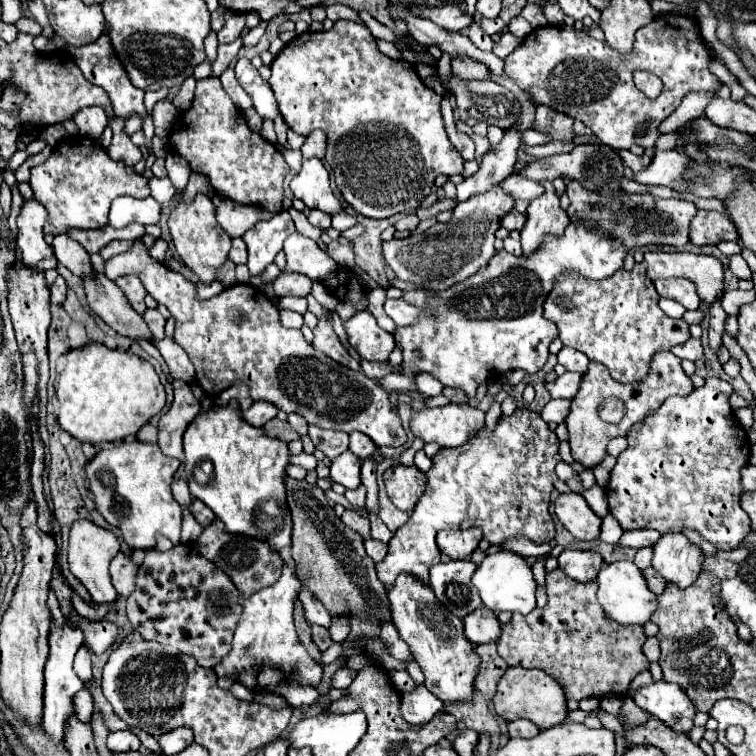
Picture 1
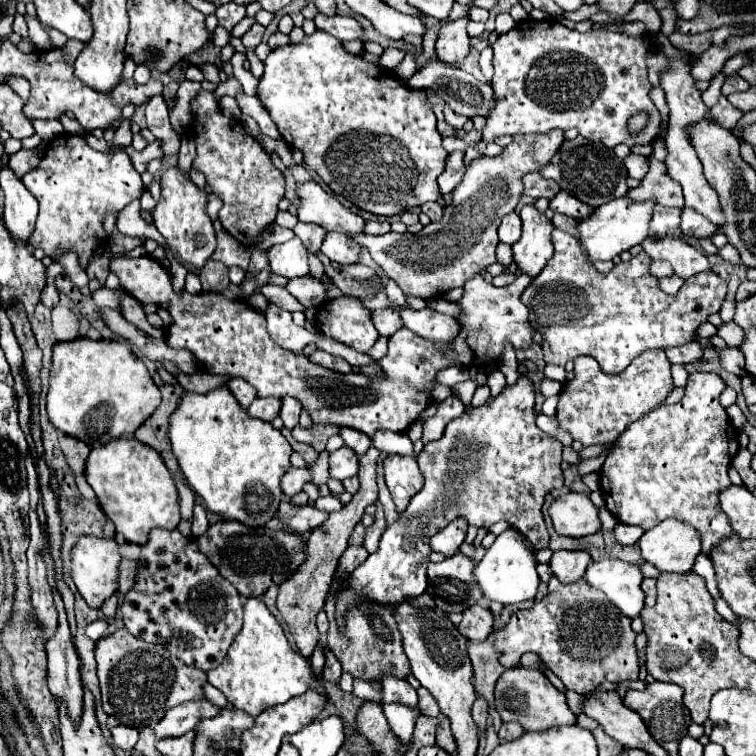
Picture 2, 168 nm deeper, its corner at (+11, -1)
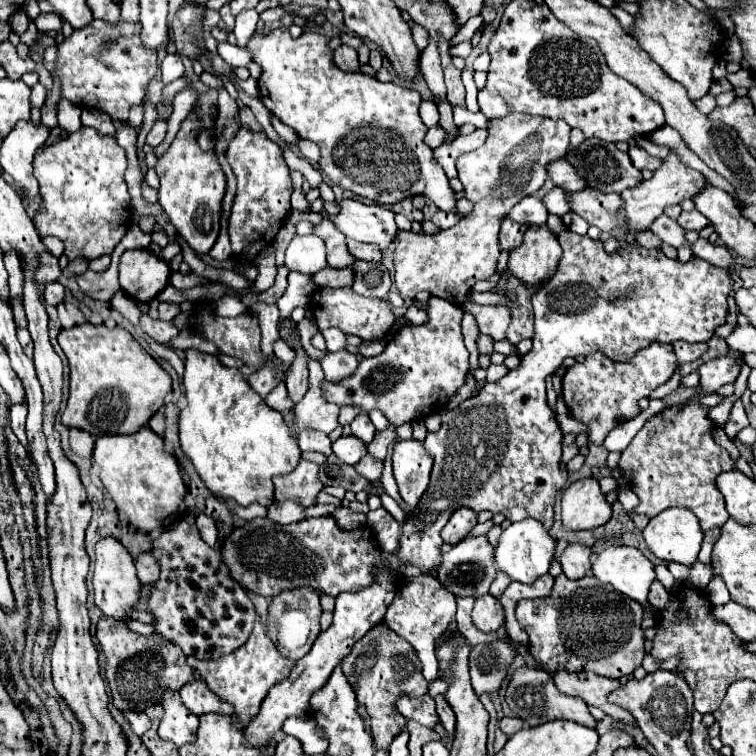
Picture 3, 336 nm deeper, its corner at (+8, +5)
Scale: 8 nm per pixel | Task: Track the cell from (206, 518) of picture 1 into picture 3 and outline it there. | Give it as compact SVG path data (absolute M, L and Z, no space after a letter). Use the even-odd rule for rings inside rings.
M200 513L198 519L196 519L196 525L198 525L198 529L200 529L202 539L204 539L210 547L214 547L216 541L218 541L218 531L216 531L214 519L208 517L208 515L204 515L204 513Z

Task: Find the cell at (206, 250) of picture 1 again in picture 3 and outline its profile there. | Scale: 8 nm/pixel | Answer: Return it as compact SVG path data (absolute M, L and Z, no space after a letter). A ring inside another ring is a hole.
M190 113L190 129L182 129L172 141L168 153L158 159L156 173L160 177L160 205L168 213L178 235L198 253L204 255L212 249L220 229L220 203L226 191L226 177L214 153L206 153L196 143L196 115ZM198 185L198 187L194 187ZM198 189L198 191L196 191Z

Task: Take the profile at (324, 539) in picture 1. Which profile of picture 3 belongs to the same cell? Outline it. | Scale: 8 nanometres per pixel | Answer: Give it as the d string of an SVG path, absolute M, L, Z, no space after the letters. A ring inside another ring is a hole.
M382 623L372 627L354 645L354 649L344 657L340 667L346 679L352 683L358 703L366 707L372 719L372 735L378 749L388 751L392 739L406 727L406 719L396 711L394 705L396 695L406 693L410 697L420 697L428 691L428 681L424 681L422 677L422 665L416 657L416 651L412 649L412 645L408 645L408 641L404 641L398 633L394 633Z

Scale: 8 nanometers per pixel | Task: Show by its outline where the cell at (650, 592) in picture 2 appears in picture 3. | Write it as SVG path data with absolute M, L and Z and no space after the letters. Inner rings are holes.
M656 579L654 583L652 583L652 587L650 587L650 595L648 595L648 603L650 603L650 607L654 607L656 611L662 611L664 607L666 607L666 603L668 603L668 591L664 589L664 585Z

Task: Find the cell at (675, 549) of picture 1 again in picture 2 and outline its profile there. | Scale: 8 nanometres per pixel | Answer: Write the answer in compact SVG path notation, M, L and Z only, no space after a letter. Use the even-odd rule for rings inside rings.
M665 519L661 525L645 531L637 543L643 559L659 571L689 573L701 553L697 529L679 519Z

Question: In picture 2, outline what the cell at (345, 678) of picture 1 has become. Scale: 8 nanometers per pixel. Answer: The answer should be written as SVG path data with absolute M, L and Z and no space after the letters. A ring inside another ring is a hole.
M383 675L383 697L381 703L401 703L417 707L417 691L403 679Z

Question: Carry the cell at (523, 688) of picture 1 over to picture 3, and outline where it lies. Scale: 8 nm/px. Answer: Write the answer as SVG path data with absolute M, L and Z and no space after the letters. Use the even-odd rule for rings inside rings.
M528 667L516 669L506 689L506 703L510 711L522 721L526 721L530 727L542 725L552 719L568 719L568 721L576 721L586 727L596 727L596 719L588 713L588 705L580 697L570 697L570 695L560 693L558 687L554 685L552 675L546 671L528 669Z

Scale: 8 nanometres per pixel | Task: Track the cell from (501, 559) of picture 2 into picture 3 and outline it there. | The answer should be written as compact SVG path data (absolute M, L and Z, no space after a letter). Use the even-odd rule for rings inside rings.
M524 519L518 523L512 523L506 527L498 539L498 547L494 551L494 565L496 571L508 575L512 581L518 583L528 583L532 585L536 579L548 573L550 561L554 557L554 547L556 541L550 537L550 533L542 527L540 521L536 519Z

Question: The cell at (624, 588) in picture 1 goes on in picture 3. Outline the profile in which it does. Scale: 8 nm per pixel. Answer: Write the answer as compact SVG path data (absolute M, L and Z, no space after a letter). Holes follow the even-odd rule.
M624 545L608 547L600 555L596 555L592 561L592 573L596 579L600 579L602 583L610 583L616 591L638 601L640 605L648 603L648 589L650 589L650 583L656 579L654 565L636 547L624 547Z

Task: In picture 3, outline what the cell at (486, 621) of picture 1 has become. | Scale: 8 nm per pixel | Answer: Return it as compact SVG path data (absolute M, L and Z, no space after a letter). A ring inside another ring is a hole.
M484 595L484 597L476 599L474 611L472 611L472 621L482 633L496 631L504 623L504 607L492 595Z

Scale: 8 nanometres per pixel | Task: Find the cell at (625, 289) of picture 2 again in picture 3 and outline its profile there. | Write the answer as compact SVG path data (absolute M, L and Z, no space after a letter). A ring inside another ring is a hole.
M562 229L558 233L558 241L562 245L562 259L554 271L552 277L544 279L540 283L540 289L532 295L534 315L536 315L536 335L534 335L534 347L528 355L522 357L520 365L514 371L508 371L500 381L486 383L480 393L472 399L466 399L456 409L442 411L442 427L436 433L428 433L424 447L434 457L432 477L426 493L420 497L420 503L416 509L412 509L410 517L402 523L402 535L398 539L398 549L394 553L382 551L380 567L372 571L372 585L366 589L360 589L356 593L340 593L336 597L336 609L334 609L334 621L332 625L318 635L314 641L310 653L302 657L292 669L290 677L276 687L272 687L262 701L260 713L252 717L248 727L244 727L244 737L252 747L258 747L264 751L270 741L280 737L282 723L290 715L304 715L308 713L310 697L318 689L324 687L334 667L344 659L348 651L352 651L352 645L374 625L378 625L384 619L386 607L392 603L396 589L402 585L406 577L406 567L414 565L422 573L430 573L440 563L440 545L442 537L440 531L448 523L450 515L460 507L474 507L474 501L500 501L500 513L510 521L522 521L522 519L538 519L544 529L550 529L552 519L552 507L554 507L554 495L568 483L568 473L560 469L562 461L562 429L546 405L546 387L544 379L552 375L566 357L580 357L588 353L604 353L612 361L628 361L632 359L640 349L648 347L654 341L660 343L674 343L674 341L686 341L686 343L700 343L708 341L714 335L714 329L724 323L728 305L726 299L732 291L732 277L728 269L718 269L704 259L692 257L688 263L680 263L674 259L668 259L660 249L644 249L642 245L626 245L620 253L606 253L602 247L602 241L592 241L588 235L578 235L568 229Z

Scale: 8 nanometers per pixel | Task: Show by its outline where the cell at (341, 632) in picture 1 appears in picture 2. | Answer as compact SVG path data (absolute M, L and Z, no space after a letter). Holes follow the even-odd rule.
M327 649L327 665L323 669L323 677L331 683L331 685L339 685L339 677L341 677L341 663L335 659L335 655Z

